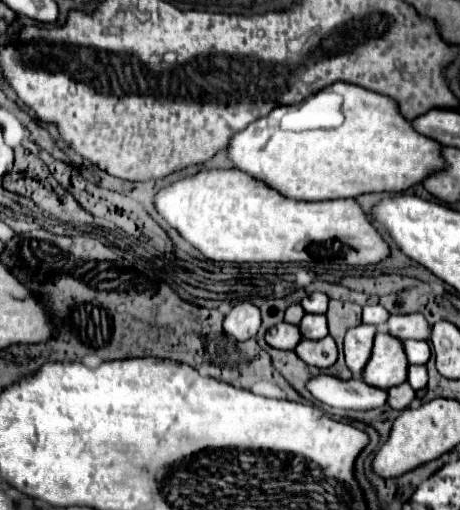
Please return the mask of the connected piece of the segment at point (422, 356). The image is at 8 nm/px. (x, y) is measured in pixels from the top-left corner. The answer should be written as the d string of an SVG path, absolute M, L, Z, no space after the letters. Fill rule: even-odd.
M403 341L407 359L411 365L423 365L429 361L429 345L427 341Z

